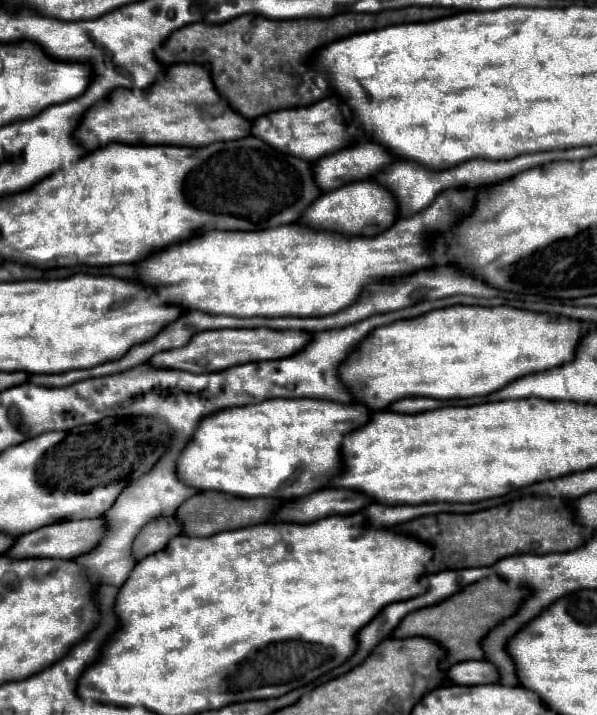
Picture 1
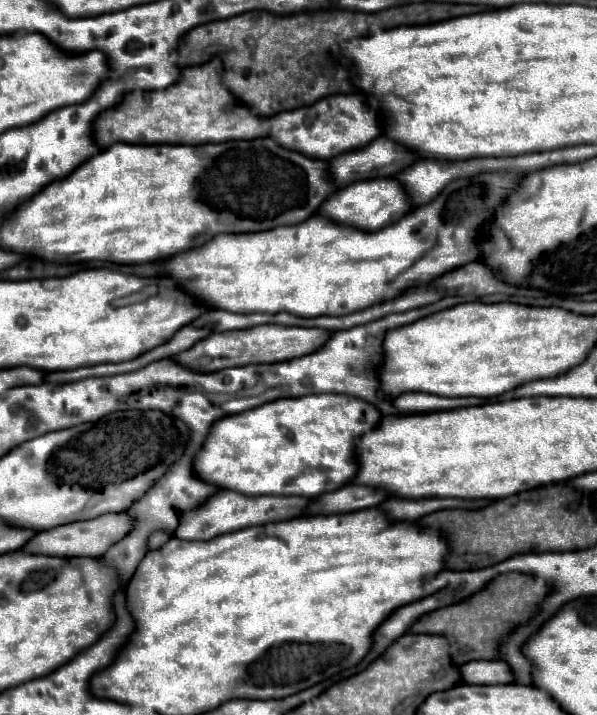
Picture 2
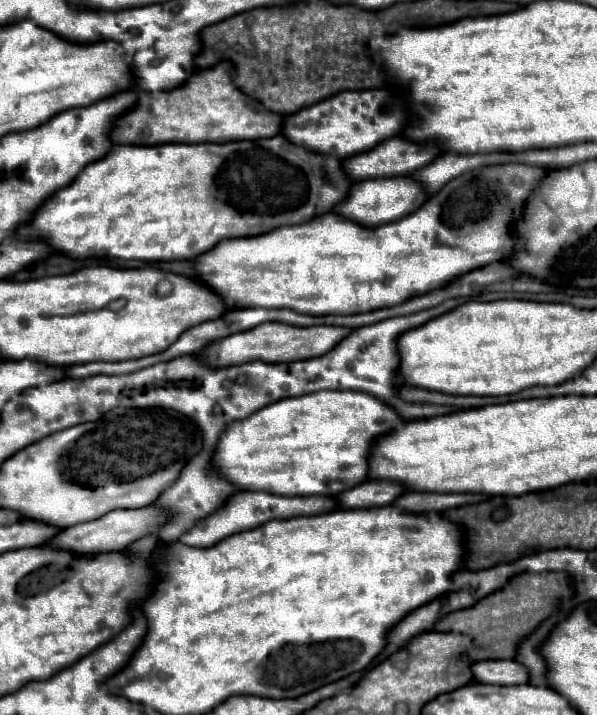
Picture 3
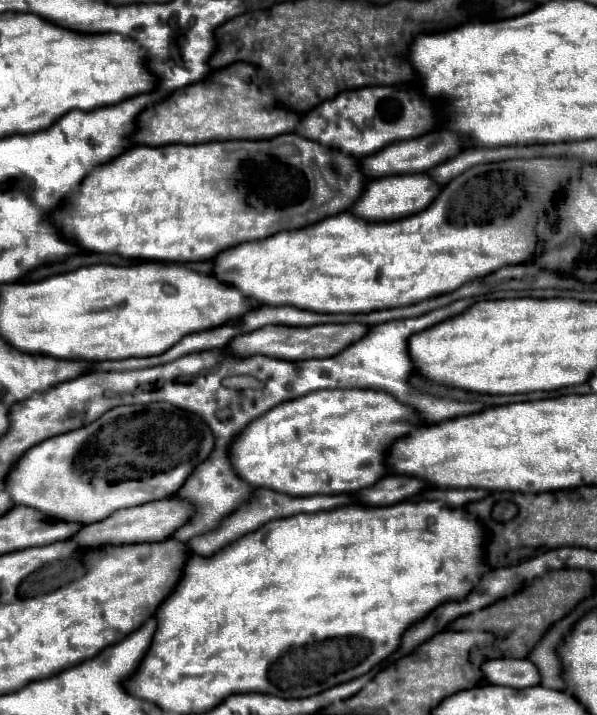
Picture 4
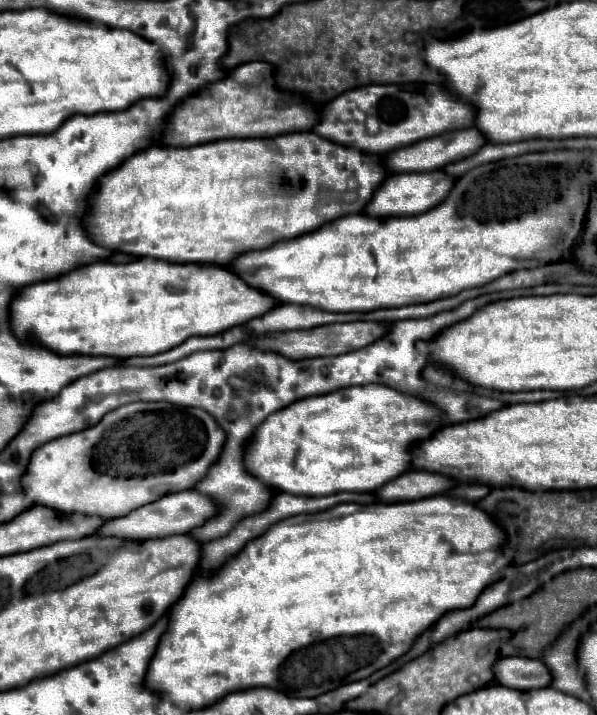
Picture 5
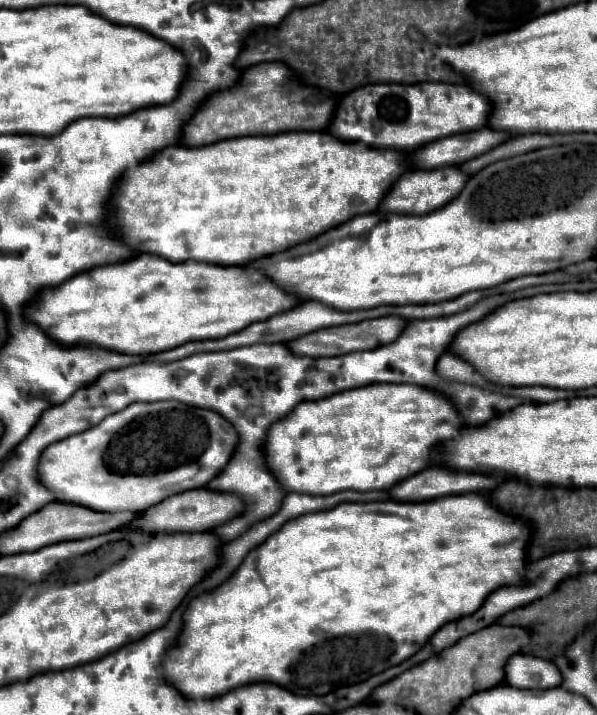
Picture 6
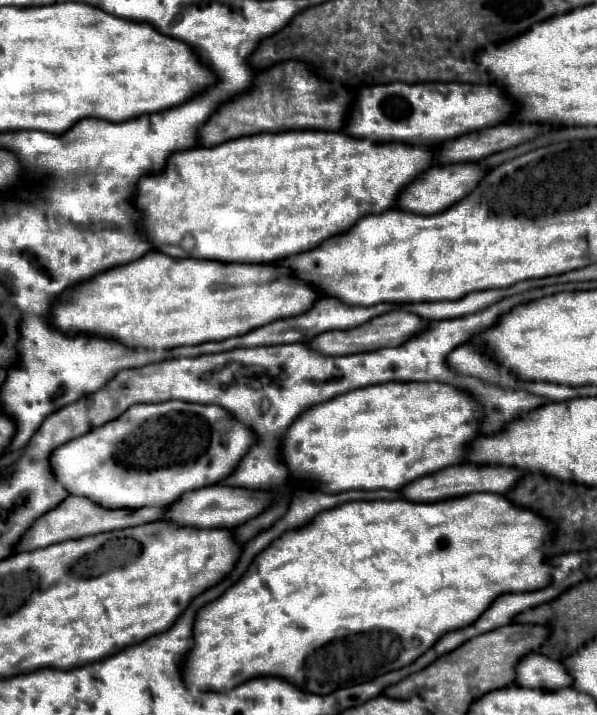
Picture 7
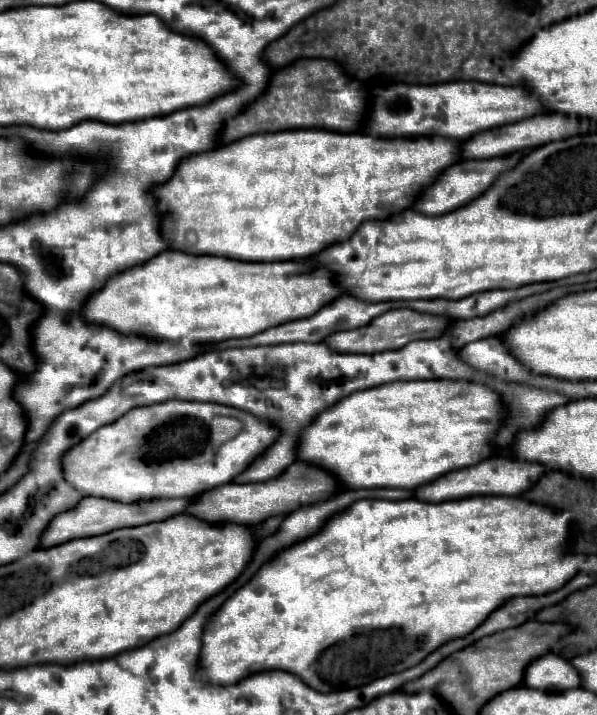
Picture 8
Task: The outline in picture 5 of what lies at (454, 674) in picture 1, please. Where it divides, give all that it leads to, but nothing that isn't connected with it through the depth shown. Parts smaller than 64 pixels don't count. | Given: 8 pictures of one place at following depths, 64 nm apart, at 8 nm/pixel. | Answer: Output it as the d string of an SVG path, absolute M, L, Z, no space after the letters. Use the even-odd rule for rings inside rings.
M510 656L498 660L494 666L494 674L496 682L516 690L546 688L552 682L552 674L548 666L544 666L544 662L522 656Z

